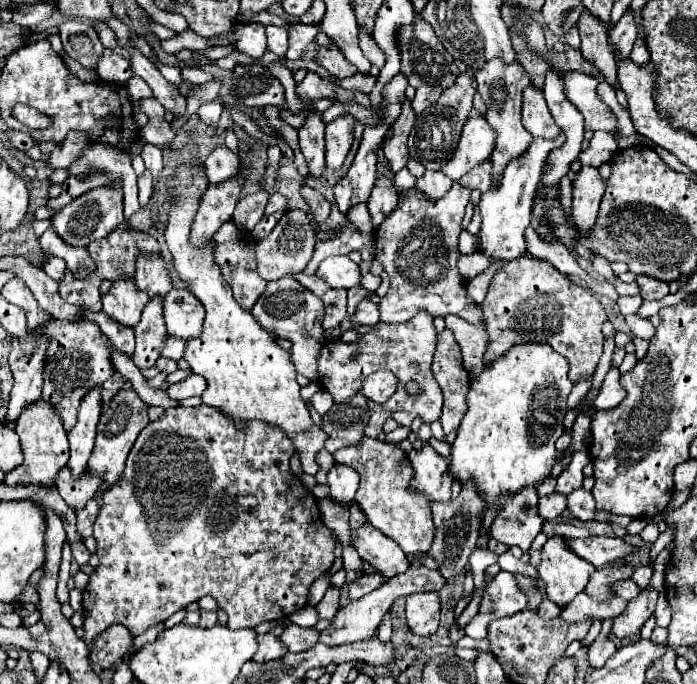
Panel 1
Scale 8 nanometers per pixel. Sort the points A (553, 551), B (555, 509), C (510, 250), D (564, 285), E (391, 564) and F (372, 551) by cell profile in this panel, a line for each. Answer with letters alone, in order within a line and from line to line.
A
B
C
D
E F

